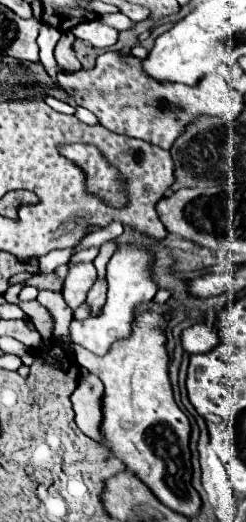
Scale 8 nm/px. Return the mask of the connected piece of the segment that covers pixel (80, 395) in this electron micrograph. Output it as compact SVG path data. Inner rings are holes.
M89 373L79 383L70 397L75 413L75 422L79 429L95 441L105 441L101 433L101 399L103 399L103 383L97 375Z

